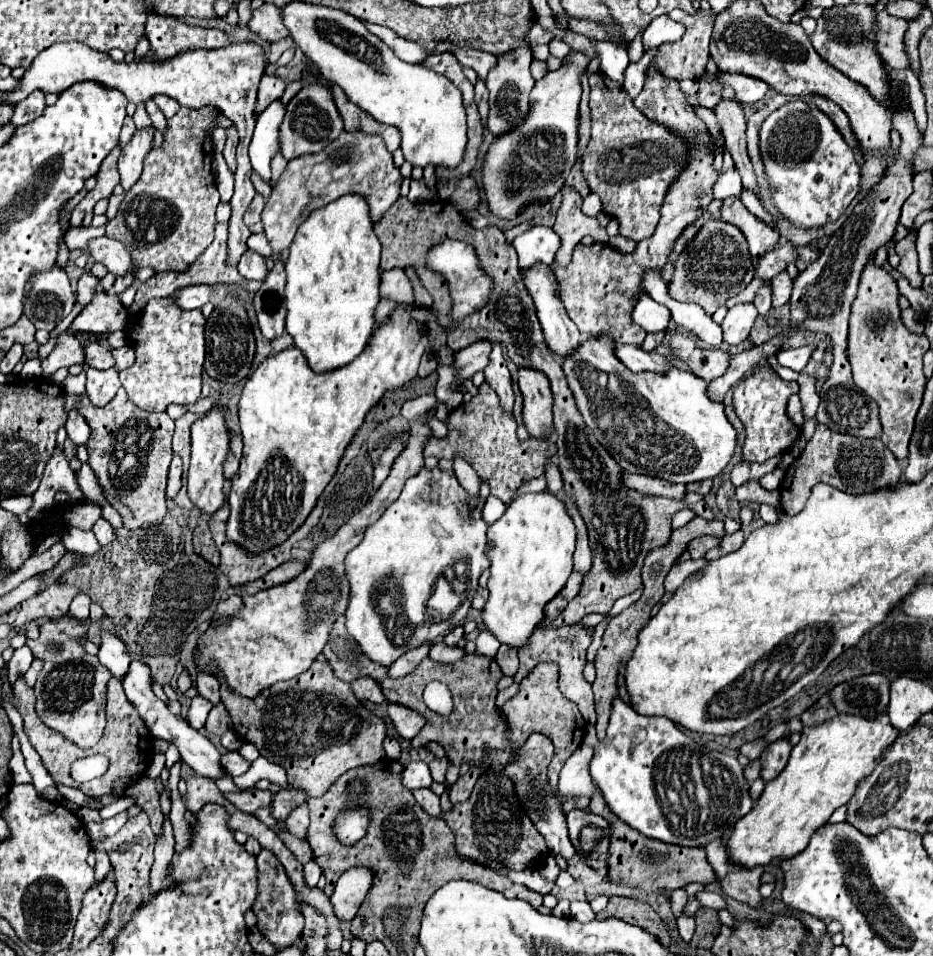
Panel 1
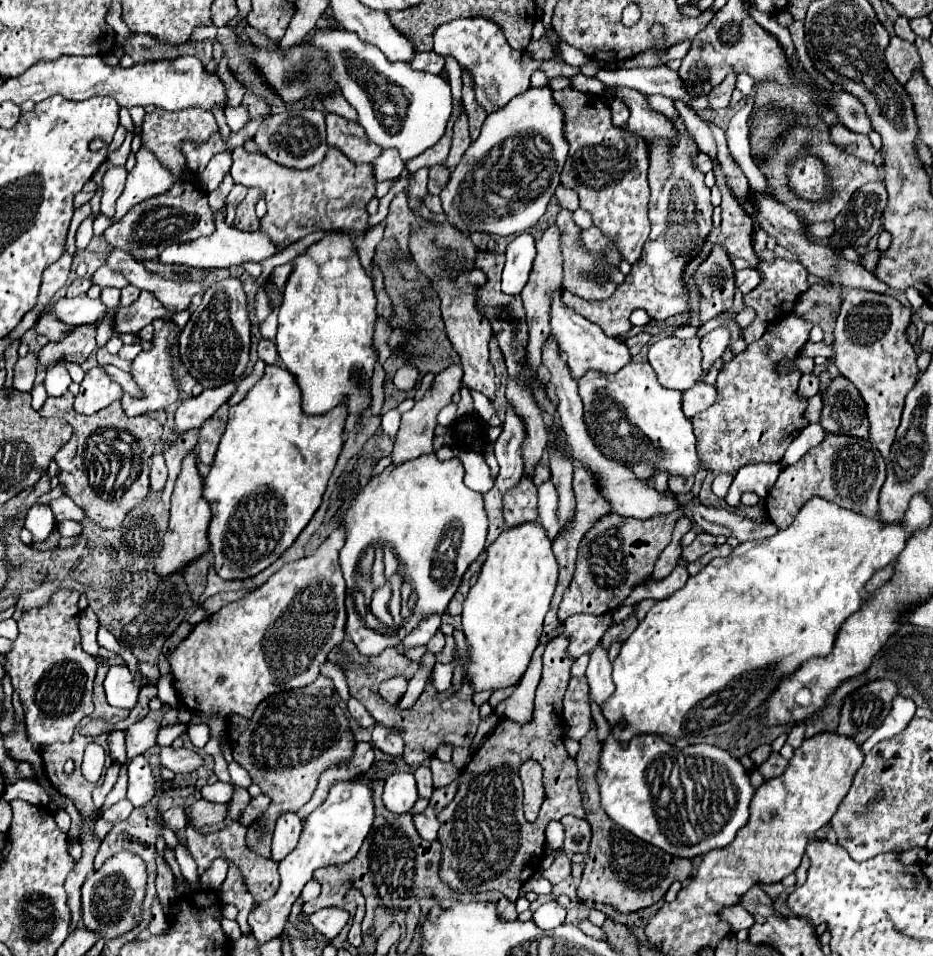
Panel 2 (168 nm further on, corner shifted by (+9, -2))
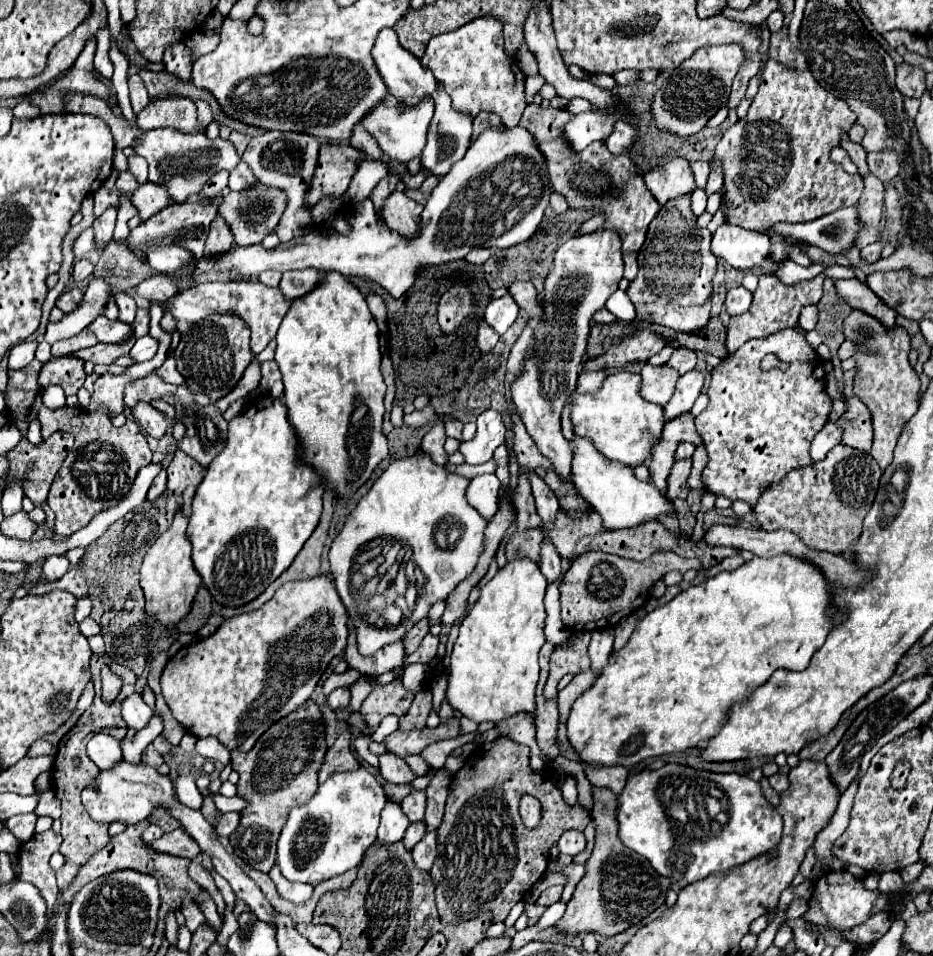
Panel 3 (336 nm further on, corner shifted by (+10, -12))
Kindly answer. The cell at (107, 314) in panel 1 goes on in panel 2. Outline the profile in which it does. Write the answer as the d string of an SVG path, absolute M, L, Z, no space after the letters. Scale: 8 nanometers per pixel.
M97 324L75 326L71 332L67 332L63 336L63 340L49 342L47 346L43 346L39 350L39 362L41 362L41 366L49 368L51 364L55 364L61 358L69 360L69 362L81 364L83 360L87 360L87 356L91 354L91 350L97 346L95 334L97 334Z

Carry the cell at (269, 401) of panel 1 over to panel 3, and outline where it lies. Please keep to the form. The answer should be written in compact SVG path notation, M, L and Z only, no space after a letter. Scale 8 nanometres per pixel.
M260 396L258 400L254 400L248 406L246 412L242 412L240 416L236 416L230 422L230 432L228 432L226 448L210 462L208 472L206 472L204 480L200 482L200 486L196 490L196 496L192 500L192 516L190 516L190 524L188 524L188 540L192 544L192 562L194 562L196 572L202 576L202 582L208 588L208 592L212 594L212 598L218 604L222 604L222 606L244 606L246 602L250 602L256 596L260 596L270 586L270 582L274 582L294 562L298 550L304 546L304 542L310 538L310 534L318 526L318 520L320 520L320 514L322 514L322 494L324 494L324 488L322 488L322 482L320 482L318 474L310 466L298 462L296 448L298 448L298 438L294 434L294 428L286 420L286 406L280 400L276 400L276 398L268 398L268 396L262 398Z

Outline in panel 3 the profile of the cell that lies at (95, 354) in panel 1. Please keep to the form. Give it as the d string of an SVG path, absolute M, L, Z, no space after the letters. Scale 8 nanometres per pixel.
M140 404L140 406L132 408L132 414L138 420L138 424L144 428L144 432L158 438L158 440L162 436L166 436L168 430L170 430L168 420L156 408L152 408L150 404Z

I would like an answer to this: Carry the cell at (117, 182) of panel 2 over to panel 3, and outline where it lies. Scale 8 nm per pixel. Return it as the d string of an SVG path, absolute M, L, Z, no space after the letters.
M108 208L102 216L98 216L94 220L92 228L94 228L94 244L96 244L96 250L104 250L108 246L108 242L112 240L114 224L116 224L116 208Z

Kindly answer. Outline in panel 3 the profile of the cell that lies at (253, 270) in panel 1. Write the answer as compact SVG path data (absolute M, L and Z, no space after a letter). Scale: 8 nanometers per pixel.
M222 314L208 316L182 334L182 342L174 350L174 358L178 362L178 372L186 378L192 392L202 392L210 396L210 400L220 400L234 390L252 360L248 328L240 322L240 318Z

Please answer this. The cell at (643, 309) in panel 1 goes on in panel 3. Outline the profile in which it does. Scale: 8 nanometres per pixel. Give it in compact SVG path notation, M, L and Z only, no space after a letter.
M618 289L607 300L605 307L616 316L617 319L631 322L636 318L636 310L625 291Z

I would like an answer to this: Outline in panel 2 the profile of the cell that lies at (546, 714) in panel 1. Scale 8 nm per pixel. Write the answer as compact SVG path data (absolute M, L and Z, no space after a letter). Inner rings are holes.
M565 636L553 638L543 652L543 674L535 692L533 718L525 724L503 718L489 740L465 766L455 800L437 814L441 822L439 842L443 844L441 880L457 892L499 890L515 902L521 886L539 870L545 826L565 814L575 818L585 816L577 788L577 764L569 758L563 740L563 696L573 664L565 652L567 644ZM527 758L533 758L543 766L543 782L547 784L547 804L543 804L535 824L527 824L523 818L521 782L517 776L519 766Z

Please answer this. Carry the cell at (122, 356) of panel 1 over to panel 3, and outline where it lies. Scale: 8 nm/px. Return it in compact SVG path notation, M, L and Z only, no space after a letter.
M142 336L136 340L136 344L132 346L130 350L130 356L136 360L136 362L144 362L144 360L150 360L158 350L158 340L152 338L152 336Z

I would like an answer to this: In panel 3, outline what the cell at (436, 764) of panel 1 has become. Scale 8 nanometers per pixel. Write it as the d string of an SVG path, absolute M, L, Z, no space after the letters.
M414 790L402 800L402 812L408 816L410 822L424 820L424 808L426 808L426 794L424 794L424 790Z

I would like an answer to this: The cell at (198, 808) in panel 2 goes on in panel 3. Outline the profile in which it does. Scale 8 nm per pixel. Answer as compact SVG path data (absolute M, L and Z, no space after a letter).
M180 828L164 834L158 840L148 842L146 846L158 854L170 854L170 856L188 858L188 860L194 860L200 854L200 848L196 846L196 842L192 842L192 838L188 838L188 834L184 834L184 830Z

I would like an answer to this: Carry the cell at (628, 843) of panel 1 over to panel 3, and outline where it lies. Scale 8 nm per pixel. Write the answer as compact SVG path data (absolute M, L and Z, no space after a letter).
M594 788L594 822L596 822L596 844L590 860L586 862L586 876L576 886L572 900L564 916L556 922L556 930L568 936L578 936L582 932L596 932L602 936L614 936L630 926L644 920L656 908L660 908L666 900L666 892L670 880L656 874L646 858L640 858L634 850L626 848L618 838L618 822L616 812L612 810L612 802L616 802L616 794L608 788Z

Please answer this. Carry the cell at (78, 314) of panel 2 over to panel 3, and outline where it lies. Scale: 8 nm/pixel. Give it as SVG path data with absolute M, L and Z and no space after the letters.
M104 314L96 318L96 322L92 322L90 330L96 334L100 342L106 342L106 344L124 344L130 340L134 332L130 324L124 324L120 320L108 320Z

